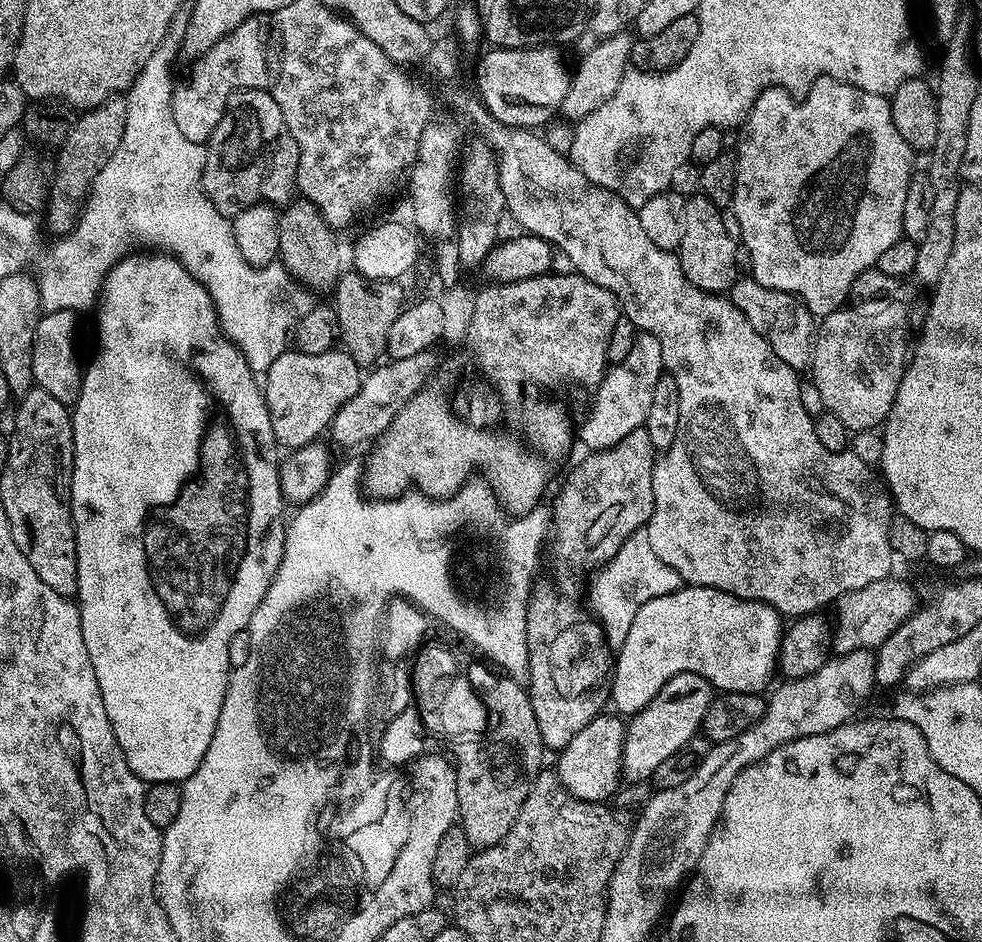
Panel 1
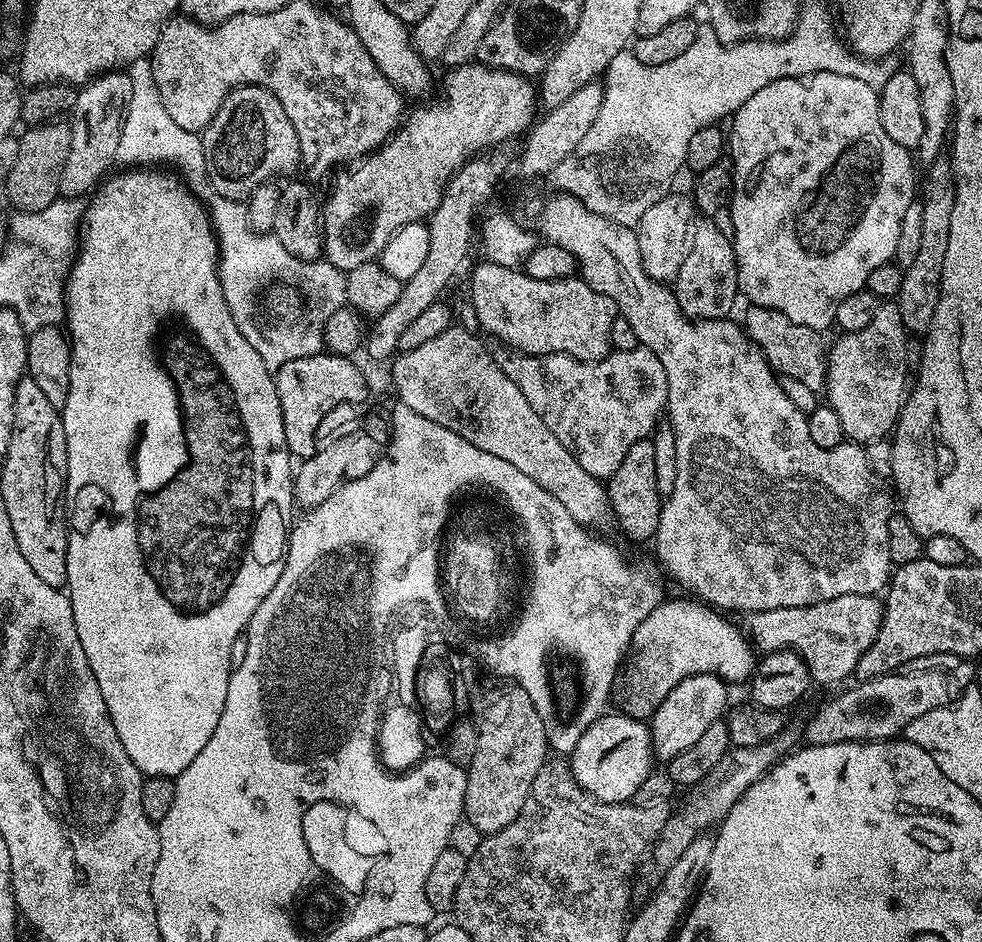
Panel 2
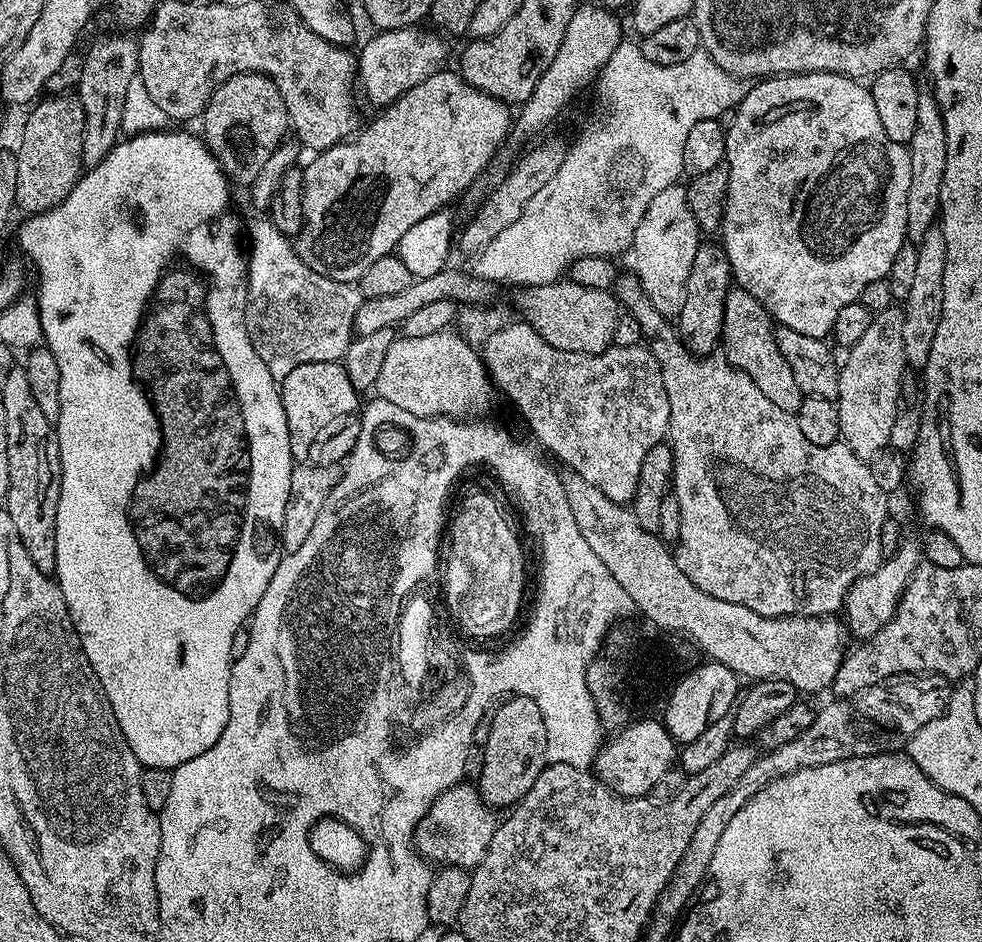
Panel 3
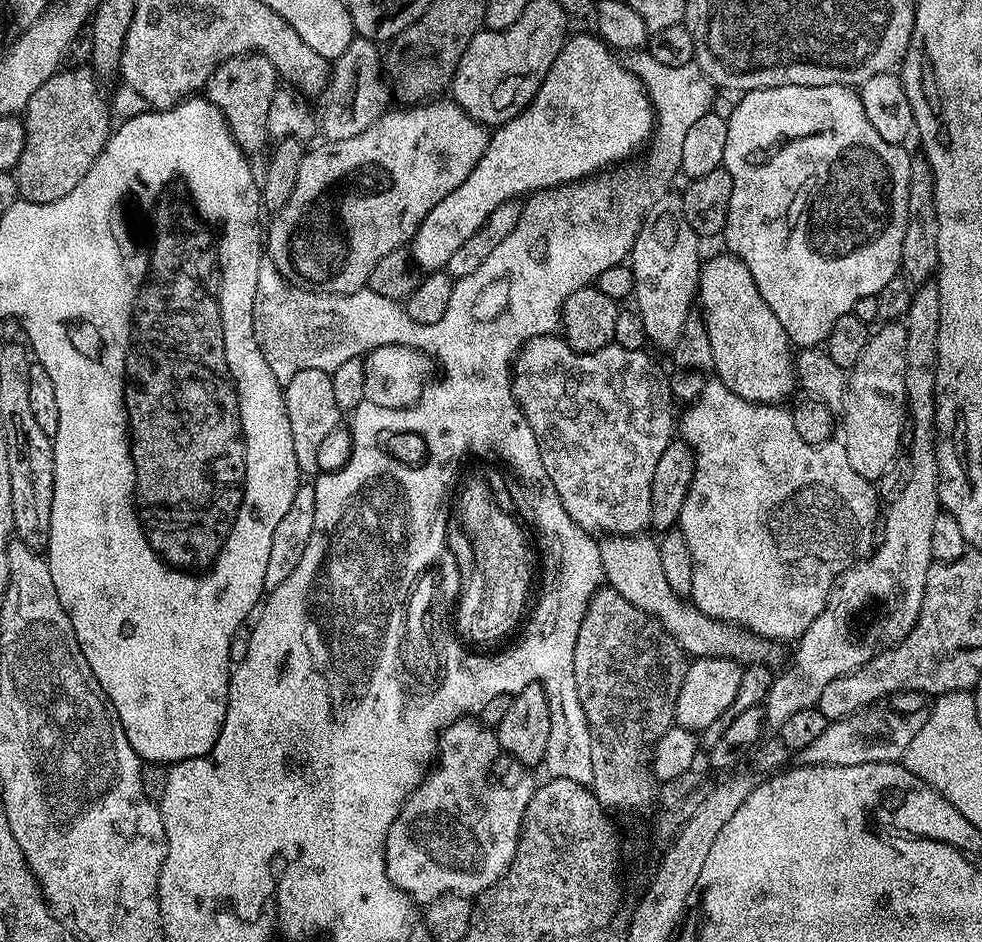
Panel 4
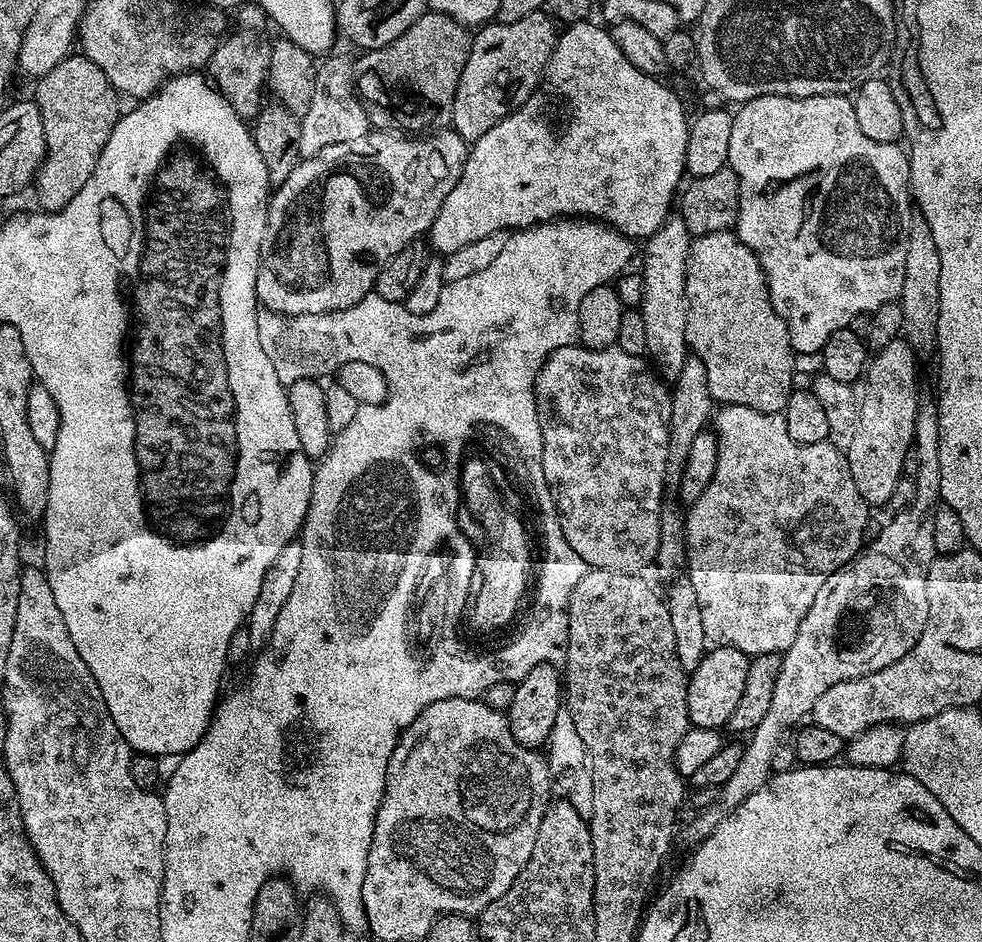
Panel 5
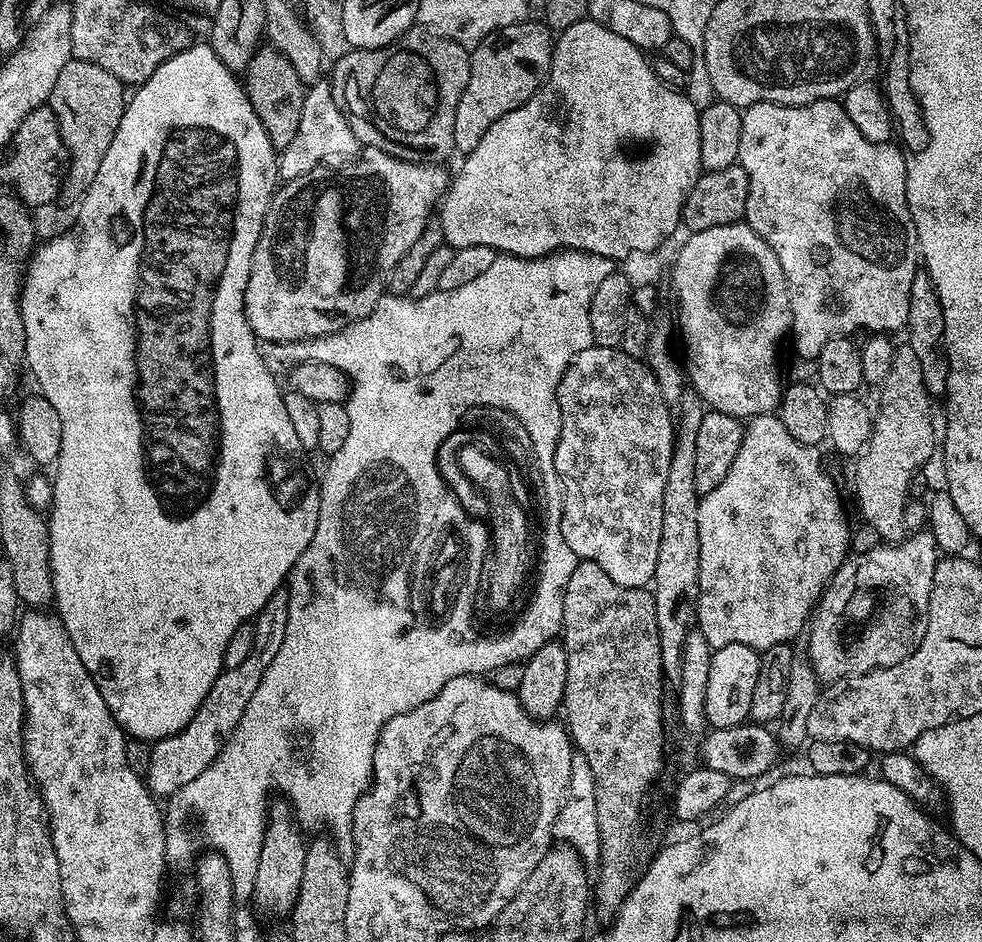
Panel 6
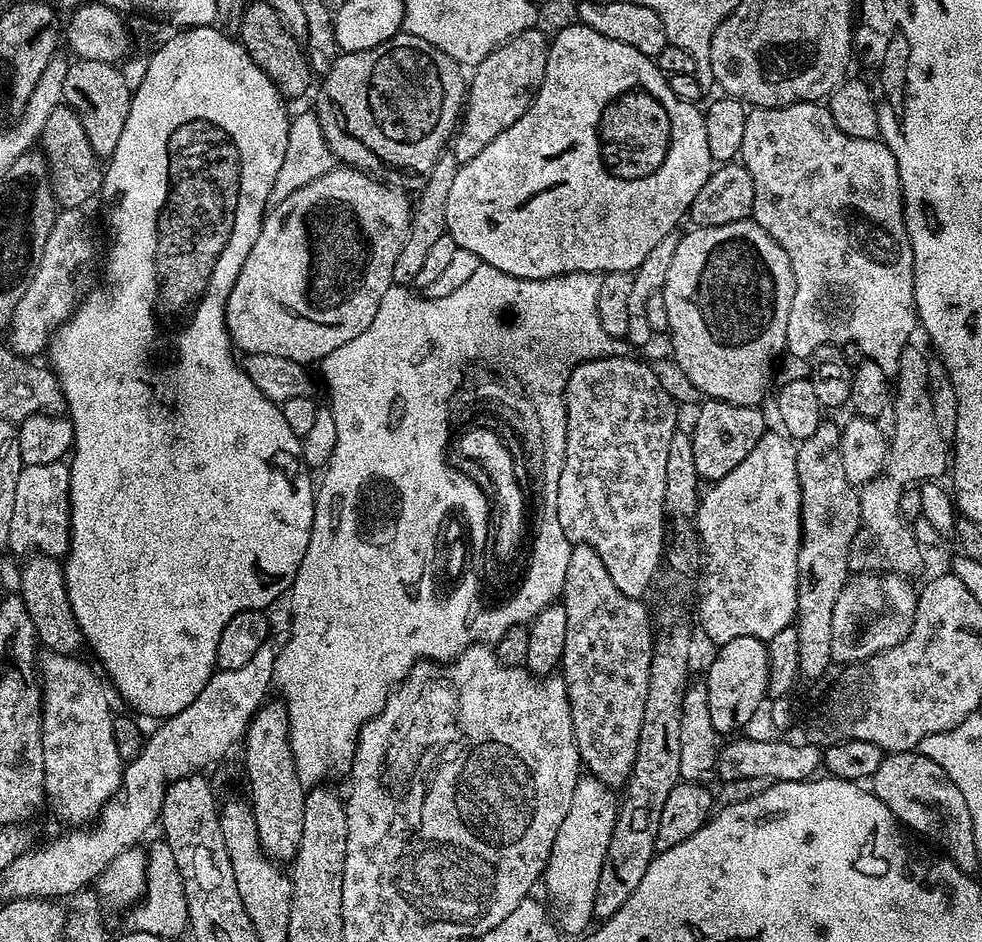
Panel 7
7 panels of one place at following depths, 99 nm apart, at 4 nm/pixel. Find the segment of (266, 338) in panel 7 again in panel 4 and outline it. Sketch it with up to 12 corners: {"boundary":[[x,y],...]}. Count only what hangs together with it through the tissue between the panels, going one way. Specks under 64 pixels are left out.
{"boundary":[[451,98],[305,151],[266,228],[338,296],[466,182],[489,129]]}

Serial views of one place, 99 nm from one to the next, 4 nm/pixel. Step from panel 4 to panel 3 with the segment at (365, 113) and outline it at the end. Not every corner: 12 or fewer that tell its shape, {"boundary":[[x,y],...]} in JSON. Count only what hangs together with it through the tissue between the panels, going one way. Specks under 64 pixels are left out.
{"boundary":[[420,26],[377,31],[356,61],[370,103],[393,104],[445,71]]}

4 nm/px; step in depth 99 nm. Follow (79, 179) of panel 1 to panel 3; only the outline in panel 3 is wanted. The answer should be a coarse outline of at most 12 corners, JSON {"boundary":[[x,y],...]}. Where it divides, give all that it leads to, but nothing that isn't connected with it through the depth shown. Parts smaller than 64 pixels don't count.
{"boundary":[[135,35],[100,36],[82,56],[82,158],[102,162],[121,135],[138,72]]}

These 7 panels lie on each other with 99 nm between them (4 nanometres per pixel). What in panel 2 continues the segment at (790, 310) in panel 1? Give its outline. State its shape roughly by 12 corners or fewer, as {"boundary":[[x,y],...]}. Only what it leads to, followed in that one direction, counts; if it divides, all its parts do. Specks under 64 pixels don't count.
{"boundary":[[755,306],[748,337],[781,377],[818,394],[826,344],[810,326]]}

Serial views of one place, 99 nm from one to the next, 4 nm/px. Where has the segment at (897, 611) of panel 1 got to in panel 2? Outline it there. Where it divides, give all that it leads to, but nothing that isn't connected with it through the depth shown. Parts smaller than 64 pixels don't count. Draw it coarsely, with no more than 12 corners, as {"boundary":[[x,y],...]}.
{"boundary":[[879,595],[747,613],[761,653],[789,648],[817,685],[855,673]]}

